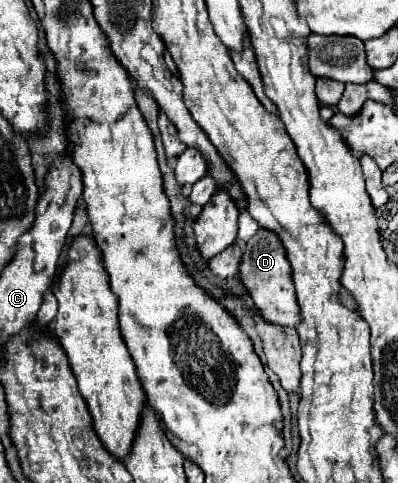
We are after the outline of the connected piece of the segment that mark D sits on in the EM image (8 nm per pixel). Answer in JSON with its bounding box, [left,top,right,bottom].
[240,229,300,329]

